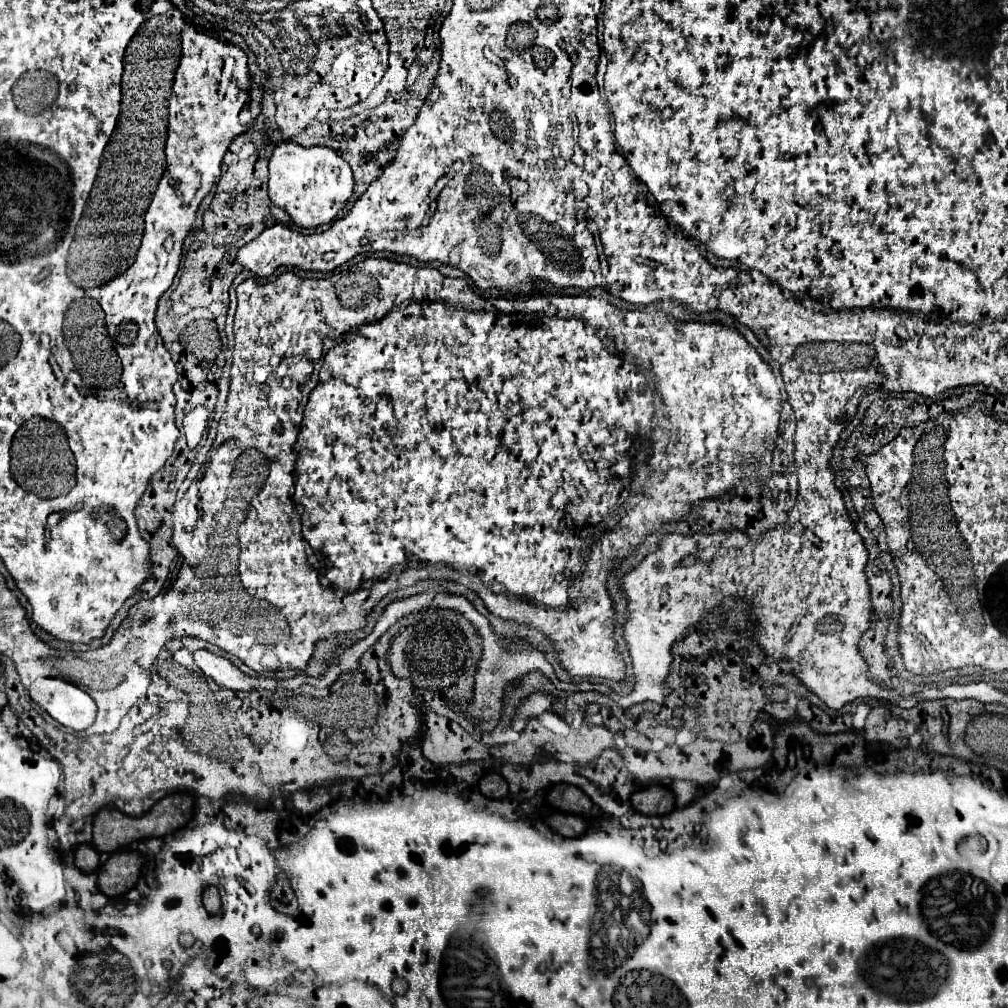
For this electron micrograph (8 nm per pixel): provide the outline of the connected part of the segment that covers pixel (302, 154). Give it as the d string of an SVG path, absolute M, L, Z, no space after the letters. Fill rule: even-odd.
M278 143L269 159L268 193L274 205L284 209L298 227L314 229L336 219L338 211L352 195L352 169L336 151L328 147L302 147L298 143Z

